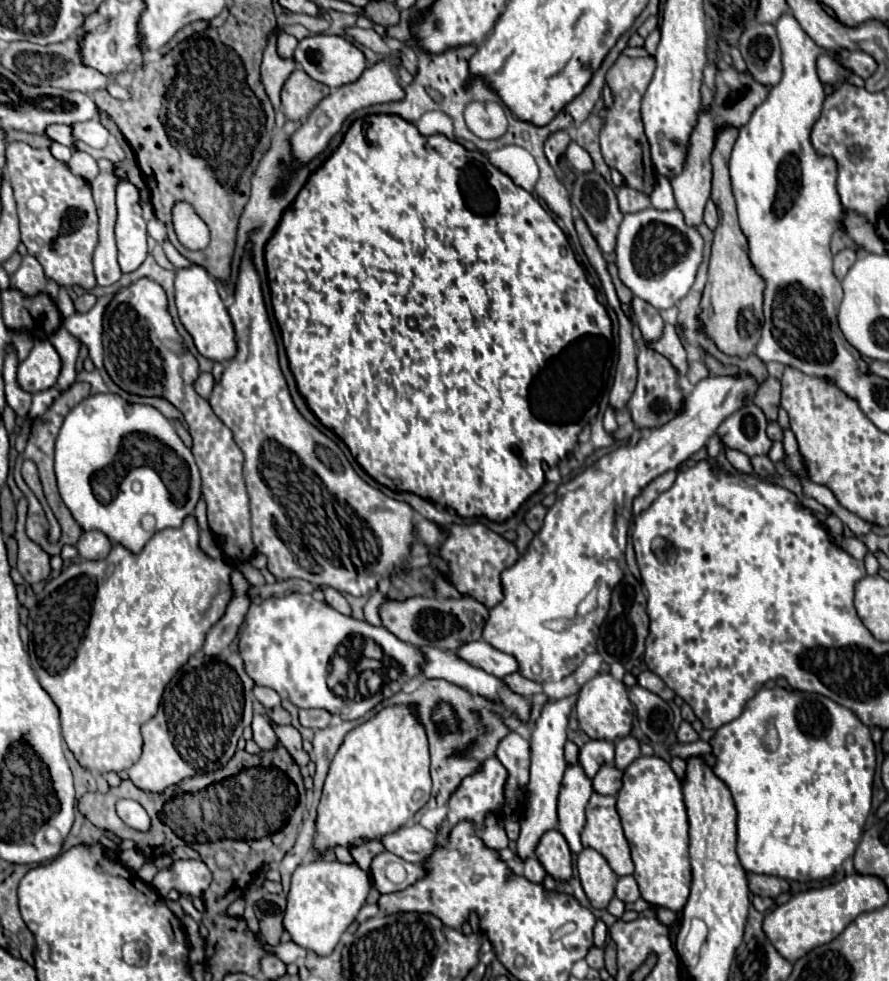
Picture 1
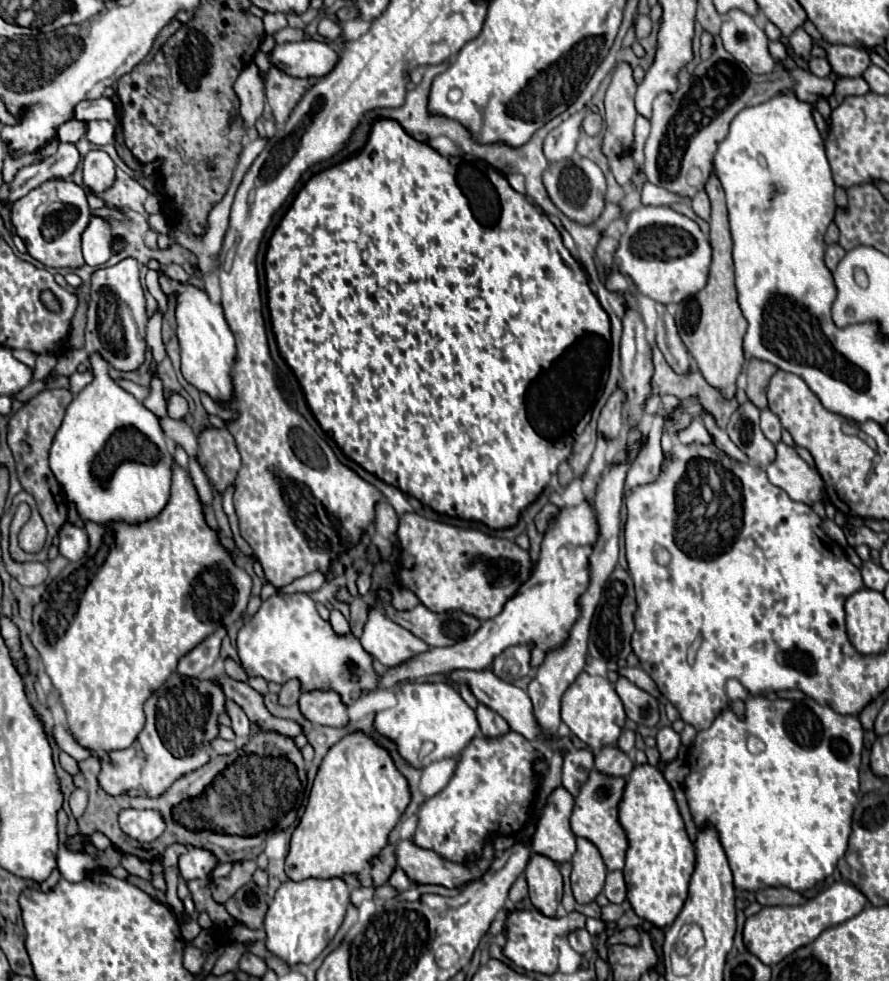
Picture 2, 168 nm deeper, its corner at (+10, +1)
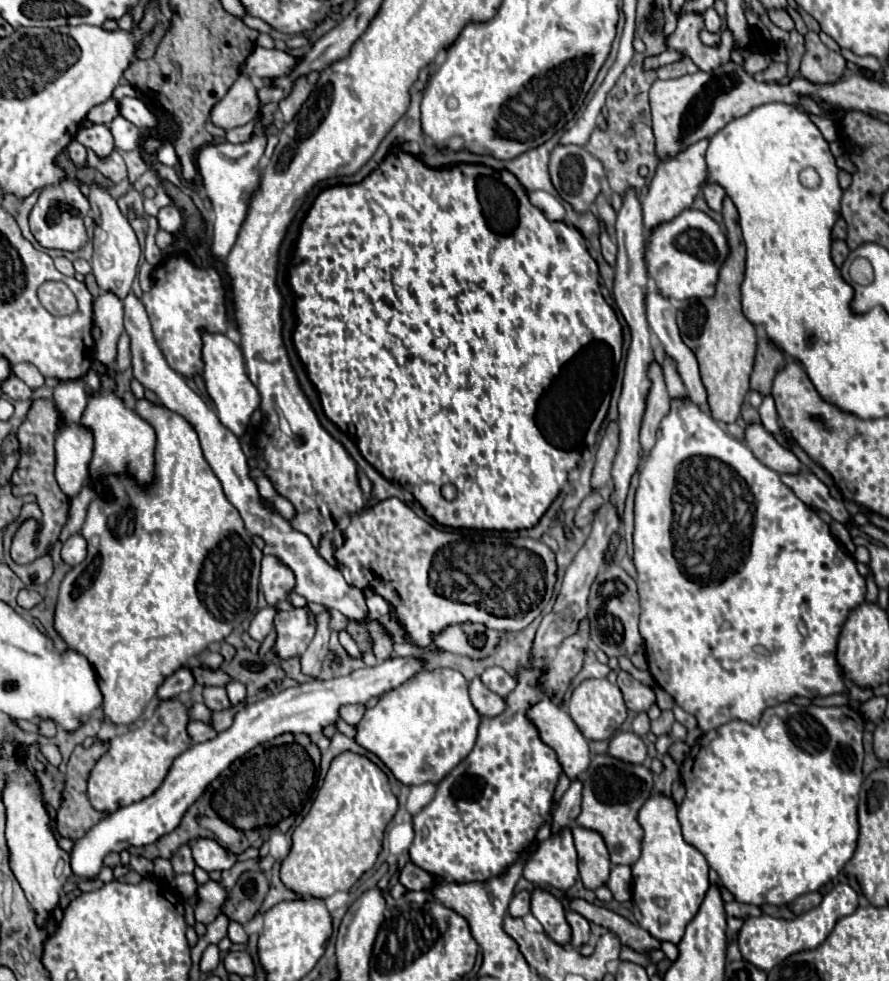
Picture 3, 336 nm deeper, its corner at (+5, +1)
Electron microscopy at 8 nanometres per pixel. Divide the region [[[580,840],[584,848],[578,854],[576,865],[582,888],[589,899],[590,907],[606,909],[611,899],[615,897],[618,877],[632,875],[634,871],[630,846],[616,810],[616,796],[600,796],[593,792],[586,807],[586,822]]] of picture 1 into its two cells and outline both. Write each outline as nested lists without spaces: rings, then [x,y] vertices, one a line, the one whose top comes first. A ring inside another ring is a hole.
[[[595,791],[593,792],[586,807],[586,822],[580,834],[580,840],[584,847],[593,848],[599,852],[618,877],[633,874],[634,863],[616,810],[616,796],[600,796]]]
[[[584,847],[578,854],[576,865],[590,907],[606,909],[615,897],[617,874],[611,870],[607,860],[593,848]]]

